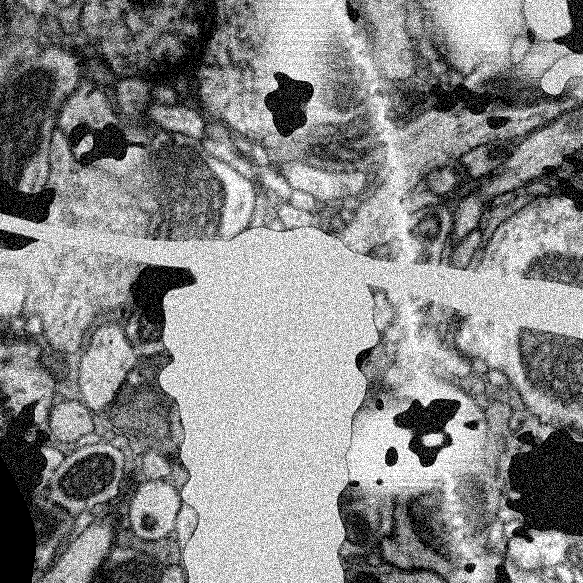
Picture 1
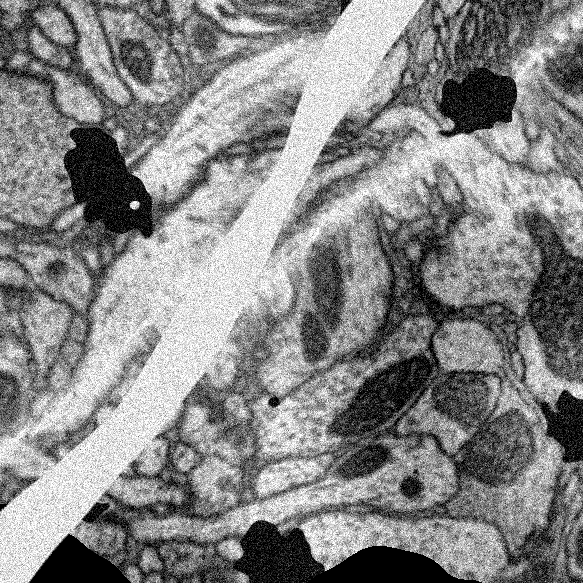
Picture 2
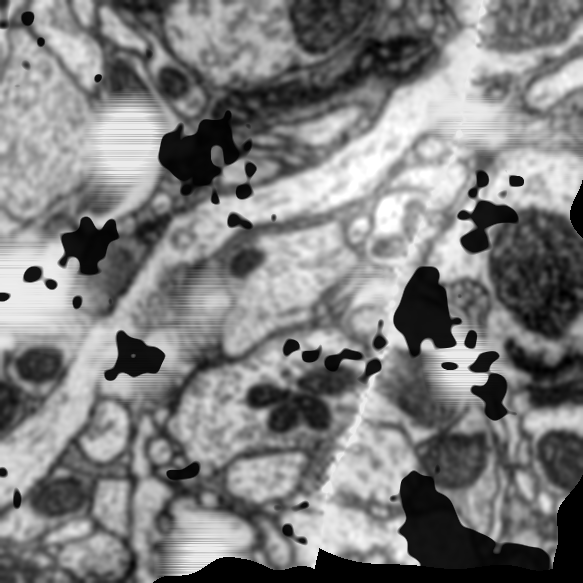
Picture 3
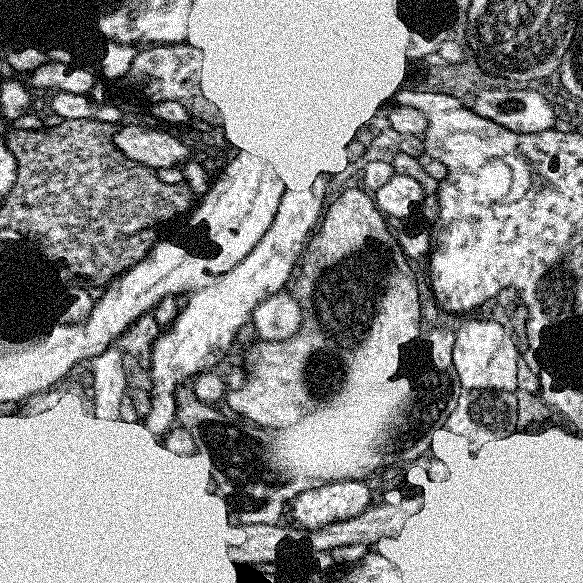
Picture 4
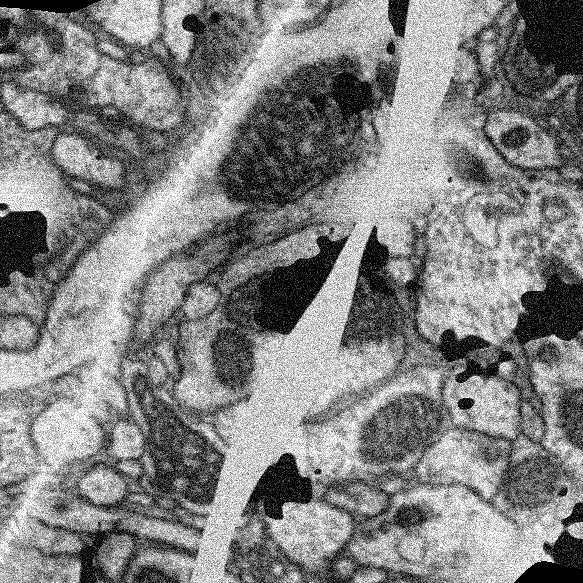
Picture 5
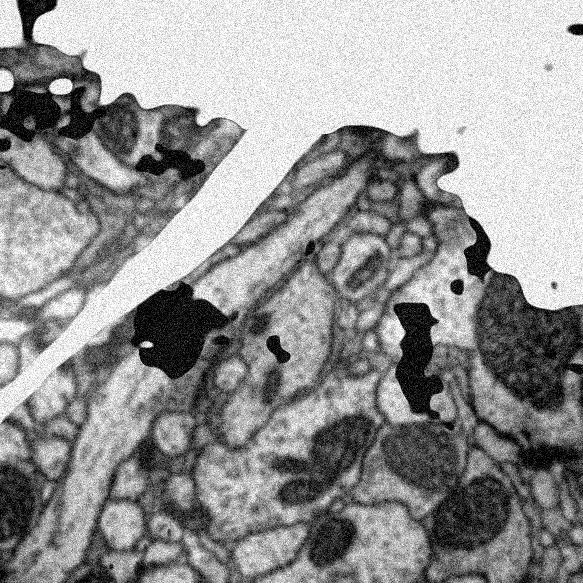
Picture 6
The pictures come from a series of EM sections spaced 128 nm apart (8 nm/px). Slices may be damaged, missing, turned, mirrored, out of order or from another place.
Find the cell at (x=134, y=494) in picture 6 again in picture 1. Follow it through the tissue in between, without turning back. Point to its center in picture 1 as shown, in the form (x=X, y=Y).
(x=156, y=468)

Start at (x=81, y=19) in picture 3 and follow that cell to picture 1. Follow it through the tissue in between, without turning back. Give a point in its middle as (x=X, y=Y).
(x=133, y=96)

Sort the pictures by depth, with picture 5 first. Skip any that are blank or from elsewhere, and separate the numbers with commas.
5, 4, 2, 6, 3, 1

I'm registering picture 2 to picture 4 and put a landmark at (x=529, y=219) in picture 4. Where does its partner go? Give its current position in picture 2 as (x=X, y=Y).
(x=526, y=259)

